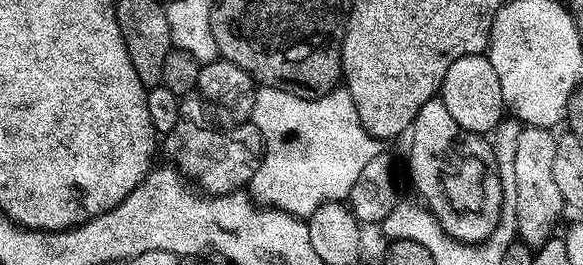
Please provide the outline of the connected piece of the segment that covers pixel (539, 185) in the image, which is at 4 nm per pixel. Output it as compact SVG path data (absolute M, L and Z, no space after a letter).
M524 126L515 139L511 171L515 174L515 229L518 238L532 249L552 238L555 221L565 211L561 193L553 178L553 156L557 154L556 136L546 127Z

